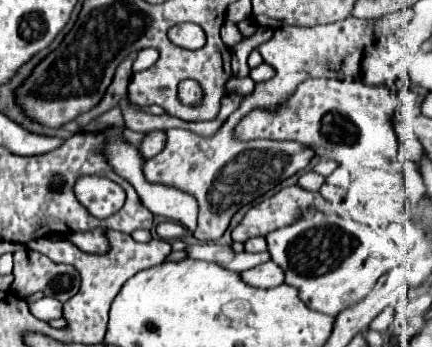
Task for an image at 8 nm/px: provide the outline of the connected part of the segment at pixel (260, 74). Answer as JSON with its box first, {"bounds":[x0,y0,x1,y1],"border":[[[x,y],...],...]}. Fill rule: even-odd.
{"bounds":[250,63,276,83],"border":[[[262,63],[260,67],[256,67],[256,69],[250,69],[250,77],[256,81],[256,83],[260,83],[260,81],[266,81],[266,79],[272,79],[274,77],[276,71],[270,65],[266,65],[266,63]]]}

